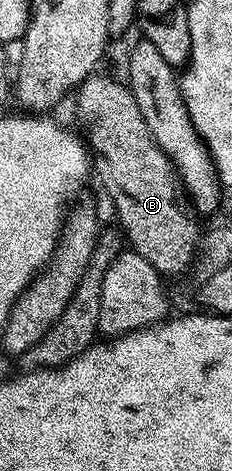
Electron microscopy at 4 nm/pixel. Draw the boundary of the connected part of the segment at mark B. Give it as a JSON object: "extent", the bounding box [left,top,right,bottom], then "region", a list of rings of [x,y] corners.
{"extent":[77,72,201,276],"region":[[[102,72],[90,74],[83,83],[77,88],[77,95],[79,94],[79,114],[87,121],[87,134],[85,133],[85,142],[93,155],[93,170],[97,175],[99,174],[99,182],[103,185],[105,193],[111,197],[111,202],[115,205],[115,214],[119,217],[119,226],[123,229],[121,231],[122,237],[125,239],[126,245],[135,253],[145,256],[145,260],[149,260],[149,264],[153,264],[153,268],[157,273],[164,276],[170,274],[183,274],[191,266],[191,261],[196,261],[197,251],[201,246],[201,231],[199,232],[200,219],[193,213],[192,207],[189,205],[188,199],[185,197],[185,191],[180,183],[178,174],[175,173],[175,166],[169,160],[169,156],[165,156],[165,152],[157,144],[157,140],[153,140],[153,136],[149,132],[149,124],[145,124],[145,116],[141,116],[141,108],[137,108],[137,100],[133,96],[131,87],[126,84],[114,82],[111,78],[106,78]]]}

